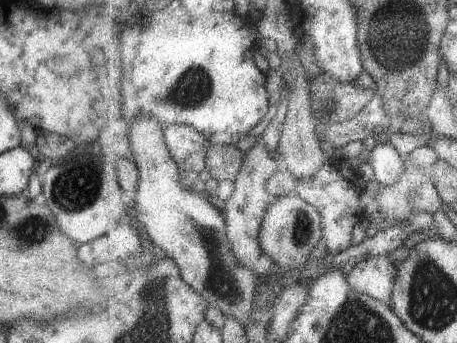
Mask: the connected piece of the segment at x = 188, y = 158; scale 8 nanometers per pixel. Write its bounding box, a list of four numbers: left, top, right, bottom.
[164,124,211,172]

